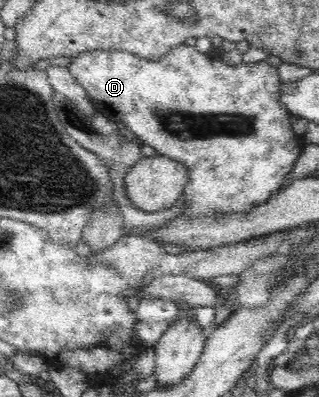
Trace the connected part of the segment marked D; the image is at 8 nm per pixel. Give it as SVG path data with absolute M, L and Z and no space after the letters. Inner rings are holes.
M181 45L162 56L160 61L143 60L131 52L120 50L99 50L95 52L84 52L74 57L70 66L70 74L83 86L88 96L95 102L98 110L106 115L108 119L121 122L133 132L142 143L154 147L158 154L166 155L180 161L188 168L188 182L184 188L185 208L180 212L183 216L208 216L208 214L232 214L232 212L250 212L253 208L268 202L272 196L276 196L285 187L283 184L292 172L300 152L302 152L302 139L292 129L290 122L291 113L279 101L281 95L281 80L278 68L270 66L266 60L246 64L242 62L238 66L227 66L222 60L214 60L208 54L200 53L195 46Z

